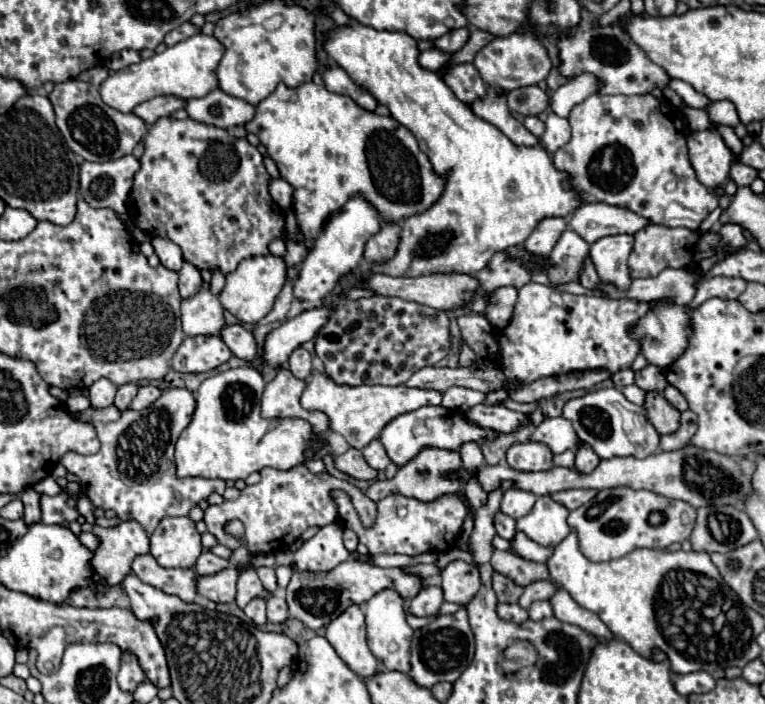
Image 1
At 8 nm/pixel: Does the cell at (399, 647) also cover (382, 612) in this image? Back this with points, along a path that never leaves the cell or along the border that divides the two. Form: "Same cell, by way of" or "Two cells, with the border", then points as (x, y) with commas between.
Same cell, by way of (401, 645)

